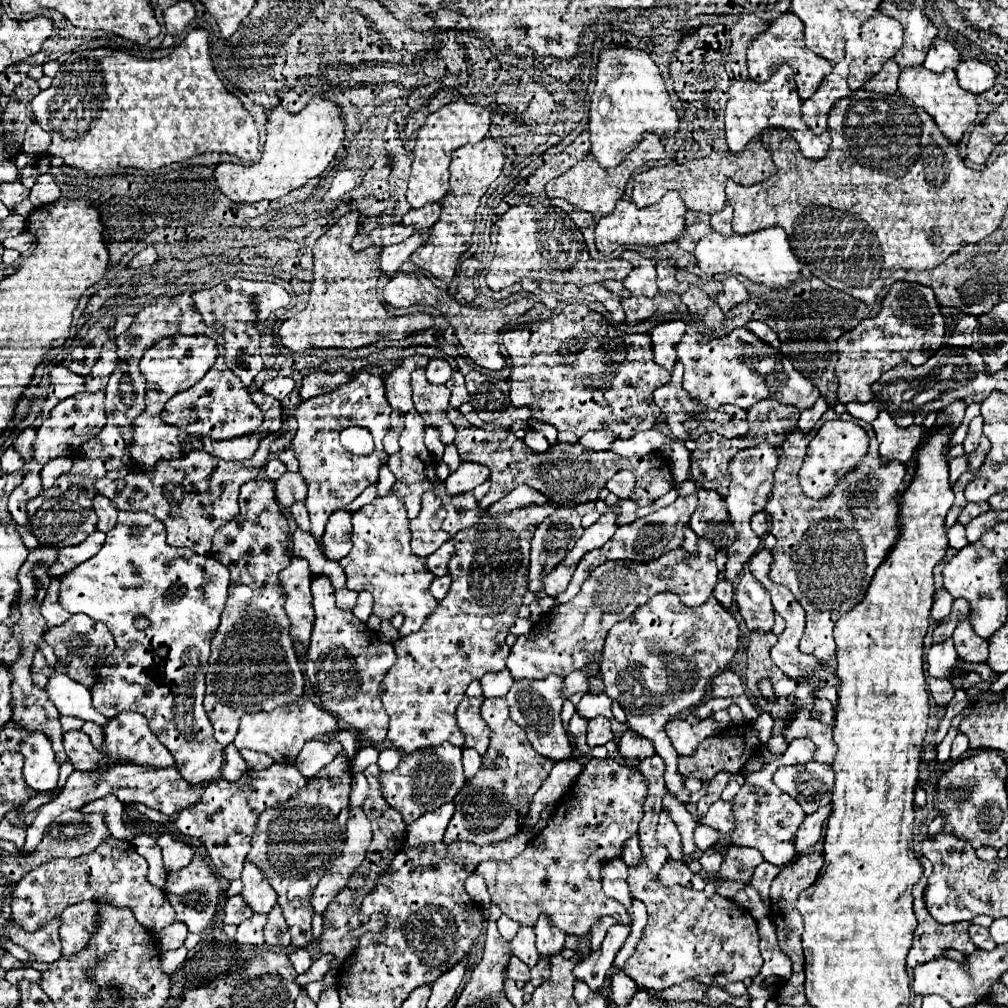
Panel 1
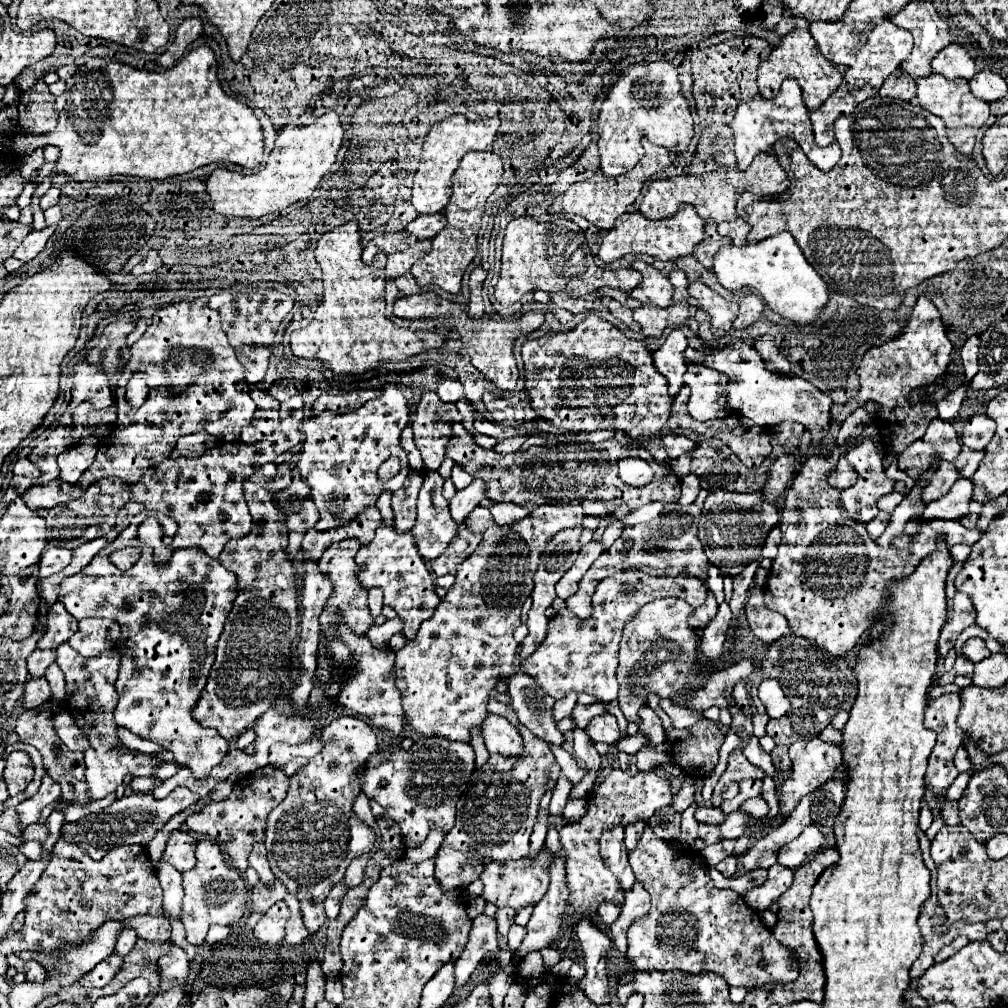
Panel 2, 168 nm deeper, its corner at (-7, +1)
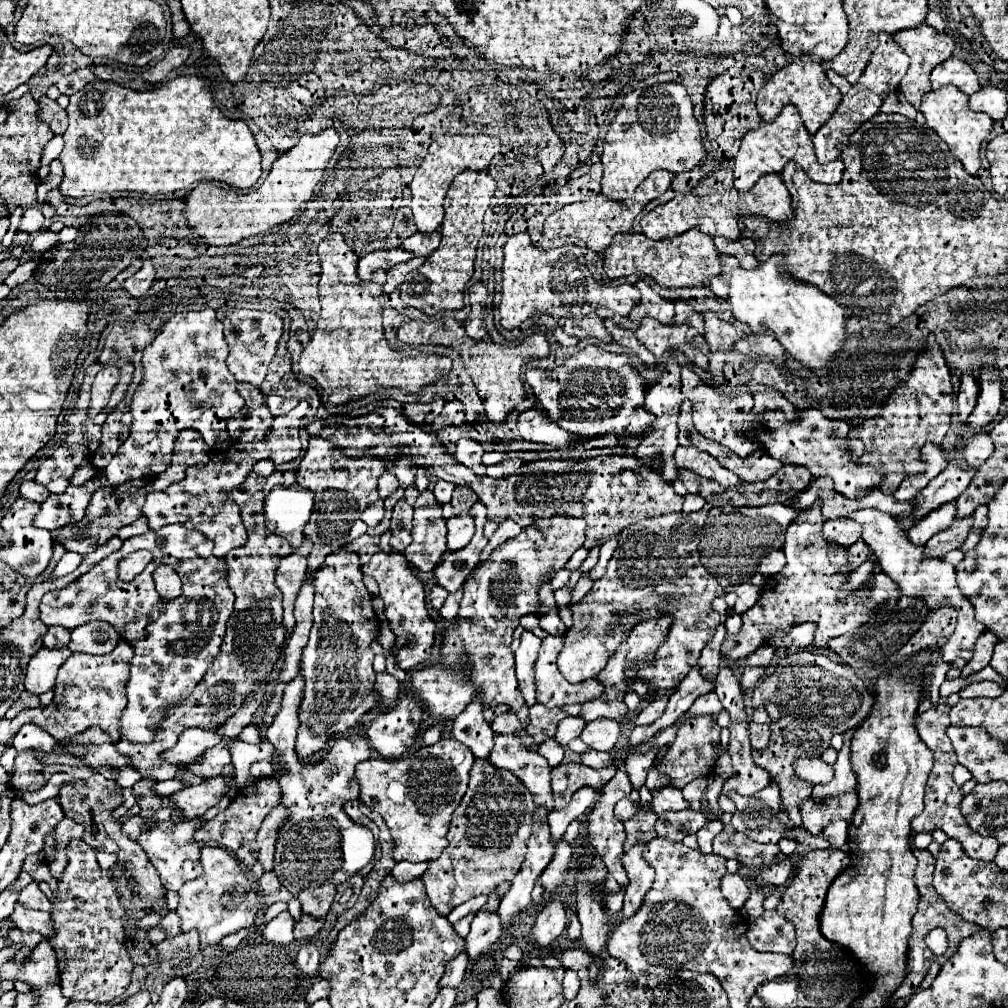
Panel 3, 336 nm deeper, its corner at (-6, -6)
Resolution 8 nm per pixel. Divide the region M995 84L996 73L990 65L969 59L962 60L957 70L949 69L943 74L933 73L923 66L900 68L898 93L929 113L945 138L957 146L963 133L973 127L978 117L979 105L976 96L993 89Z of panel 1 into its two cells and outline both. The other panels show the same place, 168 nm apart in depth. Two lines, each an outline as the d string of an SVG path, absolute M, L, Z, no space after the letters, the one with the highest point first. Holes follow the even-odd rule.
M975 59L962 60L957 67L956 77L961 89L975 96L993 89L996 84L996 73L991 66Z
M923 66L900 68L898 93L929 113L941 133L955 146L960 143L963 133L973 127L973 123L978 117L979 105L976 96L974 93L961 89L956 70L953 69L946 70L943 74L937 74L928 71Z

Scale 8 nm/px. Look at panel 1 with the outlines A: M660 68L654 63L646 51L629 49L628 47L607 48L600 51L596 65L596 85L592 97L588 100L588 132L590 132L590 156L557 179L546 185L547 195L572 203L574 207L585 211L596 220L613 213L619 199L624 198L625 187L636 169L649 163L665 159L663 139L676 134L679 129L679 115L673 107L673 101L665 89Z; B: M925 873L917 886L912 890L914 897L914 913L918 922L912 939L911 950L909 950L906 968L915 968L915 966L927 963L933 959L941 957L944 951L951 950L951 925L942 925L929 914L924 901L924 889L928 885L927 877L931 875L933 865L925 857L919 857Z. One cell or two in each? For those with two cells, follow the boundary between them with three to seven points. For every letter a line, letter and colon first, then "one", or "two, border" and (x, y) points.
A: two, border (662, 139), (659, 136), (648, 133), (614, 167), (605, 168), (590, 156)
B: one

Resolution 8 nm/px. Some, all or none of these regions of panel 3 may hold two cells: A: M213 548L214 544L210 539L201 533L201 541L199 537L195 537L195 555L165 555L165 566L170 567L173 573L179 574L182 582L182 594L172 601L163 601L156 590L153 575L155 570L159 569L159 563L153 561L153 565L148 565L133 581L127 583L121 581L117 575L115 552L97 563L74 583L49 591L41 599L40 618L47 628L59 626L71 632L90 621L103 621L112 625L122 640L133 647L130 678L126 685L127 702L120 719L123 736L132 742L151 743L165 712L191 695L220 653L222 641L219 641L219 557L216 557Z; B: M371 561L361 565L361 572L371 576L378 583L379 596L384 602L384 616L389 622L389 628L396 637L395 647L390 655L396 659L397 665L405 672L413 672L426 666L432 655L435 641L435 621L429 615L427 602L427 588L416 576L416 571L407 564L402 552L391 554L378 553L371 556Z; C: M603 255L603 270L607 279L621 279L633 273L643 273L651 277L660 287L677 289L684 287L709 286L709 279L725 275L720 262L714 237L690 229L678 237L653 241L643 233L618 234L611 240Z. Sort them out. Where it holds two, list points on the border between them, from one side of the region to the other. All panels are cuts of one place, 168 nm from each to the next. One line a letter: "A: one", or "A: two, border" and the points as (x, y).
A: one
B: one
C: one

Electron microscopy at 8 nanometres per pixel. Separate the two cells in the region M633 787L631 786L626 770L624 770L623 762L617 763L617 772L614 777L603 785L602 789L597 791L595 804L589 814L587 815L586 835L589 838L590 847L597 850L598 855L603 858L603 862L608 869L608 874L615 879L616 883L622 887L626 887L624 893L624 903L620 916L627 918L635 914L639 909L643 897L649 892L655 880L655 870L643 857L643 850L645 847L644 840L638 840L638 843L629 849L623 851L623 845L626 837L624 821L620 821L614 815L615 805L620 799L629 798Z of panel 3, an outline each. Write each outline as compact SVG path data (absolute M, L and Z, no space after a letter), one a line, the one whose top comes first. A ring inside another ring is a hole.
M623 762L617 763L617 772L614 777L597 791L595 804L587 815L586 835L589 838L590 847L597 850L598 855L603 858L603 862L608 869L608 874L615 879L616 883L622 887L628 884L627 872L624 871L622 858L624 855L623 845L626 837L624 821L620 821L614 815L615 805L620 799L629 798L633 787L631 786Z
M638 840L636 845L624 852L622 858L623 868L628 877L624 903L622 911L620 911L622 918L635 914L643 901L644 895L649 892L655 880L655 870L643 857L645 845L644 840Z

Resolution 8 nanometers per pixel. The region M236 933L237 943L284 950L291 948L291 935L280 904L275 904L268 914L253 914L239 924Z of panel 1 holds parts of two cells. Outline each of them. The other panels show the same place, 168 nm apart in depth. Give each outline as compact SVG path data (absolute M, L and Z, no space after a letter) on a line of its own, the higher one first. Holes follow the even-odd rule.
M275 904L267 914L267 922L264 927L265 944L267 947L280 949L291 948L291 935L283 916L280 904Z
M253 914L251 918L239 924L237 929L237 943L264 946L264 927L267 922L267 914Z

